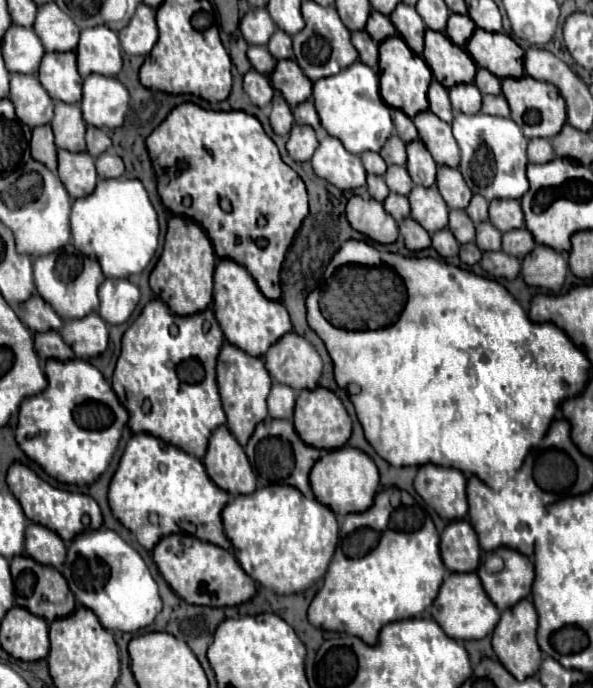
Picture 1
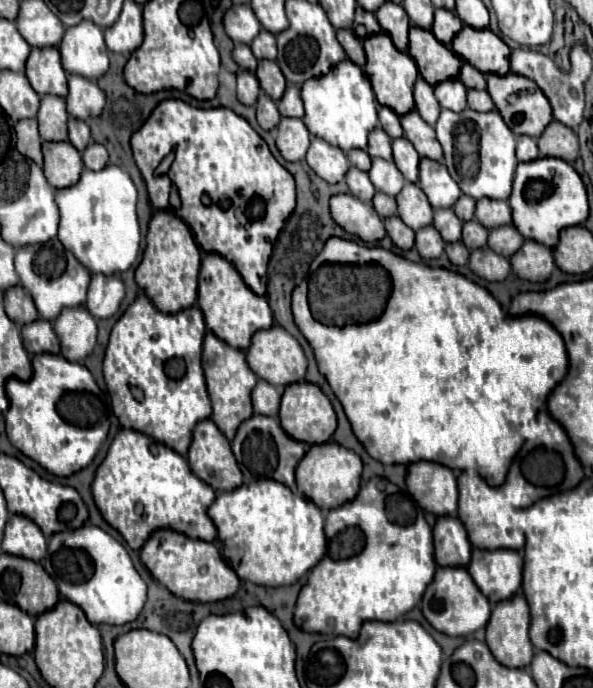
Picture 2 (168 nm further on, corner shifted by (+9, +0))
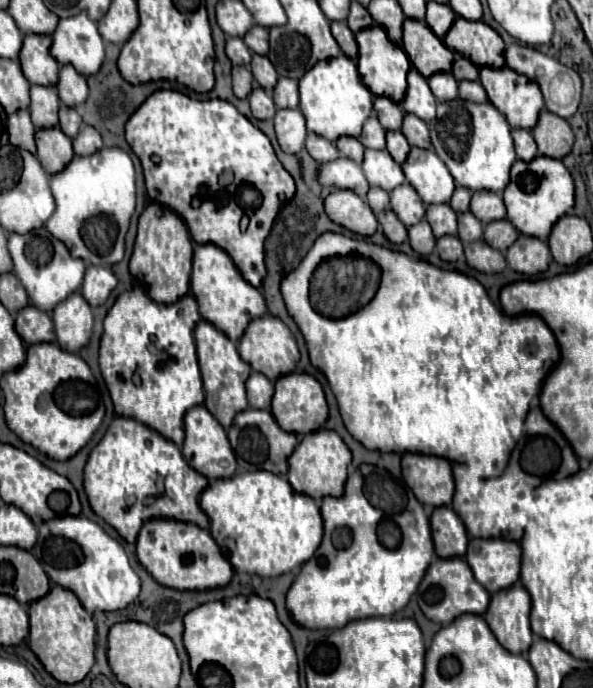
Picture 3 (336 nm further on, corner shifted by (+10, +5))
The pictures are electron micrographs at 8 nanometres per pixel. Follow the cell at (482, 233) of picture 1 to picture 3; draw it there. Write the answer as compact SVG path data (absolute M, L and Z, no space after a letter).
M471 211L459 215L459 231L457 231L457 237L463 243L473 243L473 241L477 241L477 239L483 237L483 225L481 225L481 221Z

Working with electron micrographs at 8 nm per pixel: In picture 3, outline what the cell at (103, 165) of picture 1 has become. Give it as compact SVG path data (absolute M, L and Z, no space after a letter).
M85 125L73 139L73 149L77 155L93 155L93 151L99 151L101 147L103 147L101 135L89 125Z

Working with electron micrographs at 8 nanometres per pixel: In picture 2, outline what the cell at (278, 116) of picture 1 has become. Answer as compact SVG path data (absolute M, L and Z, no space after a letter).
M260 94L258 96L258 108L256 108L256 118L258 118L258 124L260 128L264 130L274 130L280 122L280 112L278 112L278 106L272 98L268 98L266 94Z

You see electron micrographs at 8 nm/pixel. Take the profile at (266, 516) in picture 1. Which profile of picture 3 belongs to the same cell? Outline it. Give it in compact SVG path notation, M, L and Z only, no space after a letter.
M253 471L211 481L201 493L201 509L211 521L211 535L225 549L235 570L277 577L301 567L321 545L321 513L313 499L289 487L289 481L269 471Z

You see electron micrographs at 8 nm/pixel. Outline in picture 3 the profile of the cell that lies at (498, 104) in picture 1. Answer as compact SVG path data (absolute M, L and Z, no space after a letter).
M461 81L459 83L459 97L473 101L473 103L487 103L487 93L479 81Z

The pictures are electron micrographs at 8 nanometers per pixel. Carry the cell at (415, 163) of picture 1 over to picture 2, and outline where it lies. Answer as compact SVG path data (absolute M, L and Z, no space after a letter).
M396 138L392 142L392 150L394 150L394 164L398 166L398 170L406 176L408 182L416 182L420 156L418 152L414 152L414 146L406 138Z

